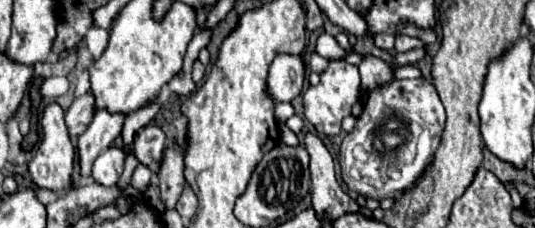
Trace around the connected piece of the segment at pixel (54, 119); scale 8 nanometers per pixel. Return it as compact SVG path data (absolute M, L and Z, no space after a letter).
M50 103L44 107L42 111L42 119L40 119L40 125L42 125L42 139L40 139L40 147L38 147L38 153L36 157L30 161L28 165L28 171L30 171L30 177L32 181L38 185L38 187L46 187L50 191L62 191L64 187L70 185L70 175L72 175L72 169L74 169L74 147L70 143L70 135L66 135L66 125L64 125L64 109L58 105L58 103Z

